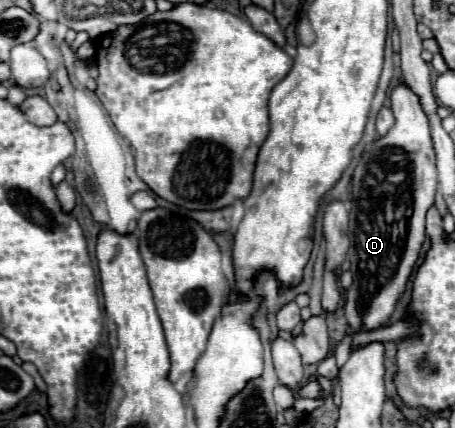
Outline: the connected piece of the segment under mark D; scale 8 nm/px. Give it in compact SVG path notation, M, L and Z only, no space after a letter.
M402 82L390 92L390 108L396 118L394 126L386 136L372 142L352 176L354 204L348 228L350 248L346 254L354 282L346 290L344 316L354 334L378 330L390 322L418 262L426 240L426 212L434 206L438 190L430 120L420 104L420 96Z

